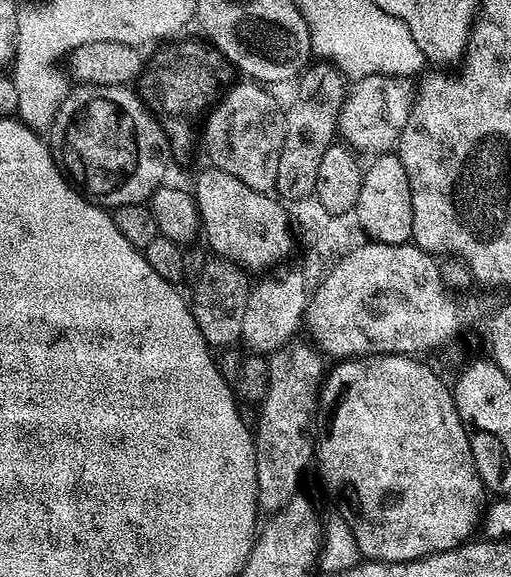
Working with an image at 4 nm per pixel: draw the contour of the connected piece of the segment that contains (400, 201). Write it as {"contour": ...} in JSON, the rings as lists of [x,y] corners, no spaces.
{"contour":[[[398,155],[376,156],[363,169],[361,194],[353,211],[360,220],[364,237],[377,243],[406,244],[413,234],[413,198],[409,190],[409,178]]]}

